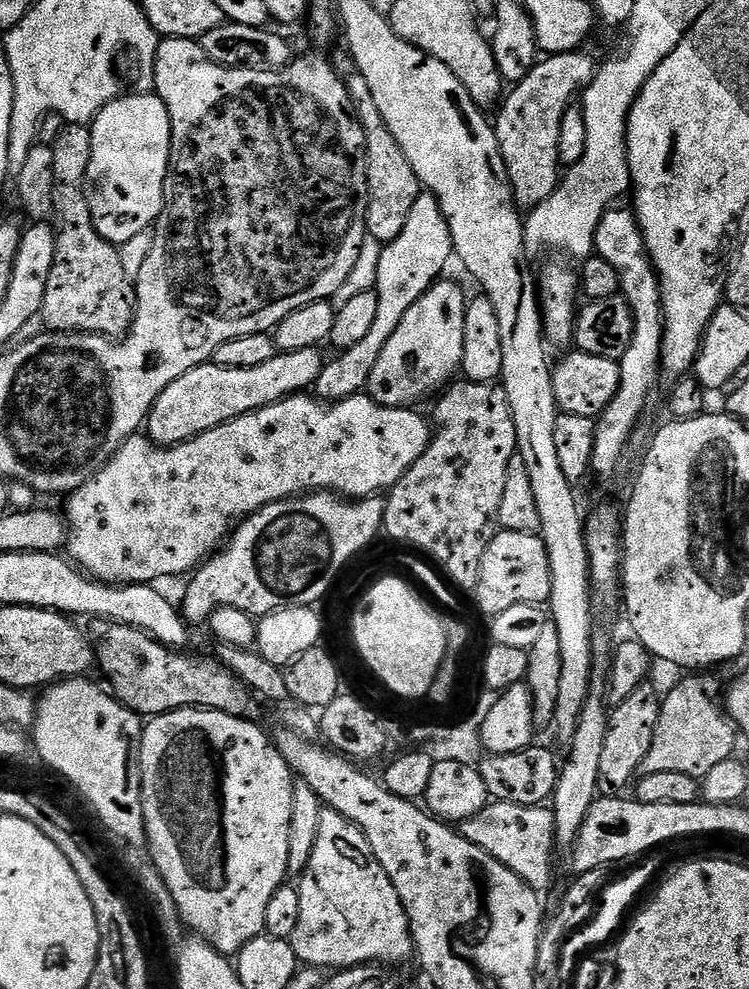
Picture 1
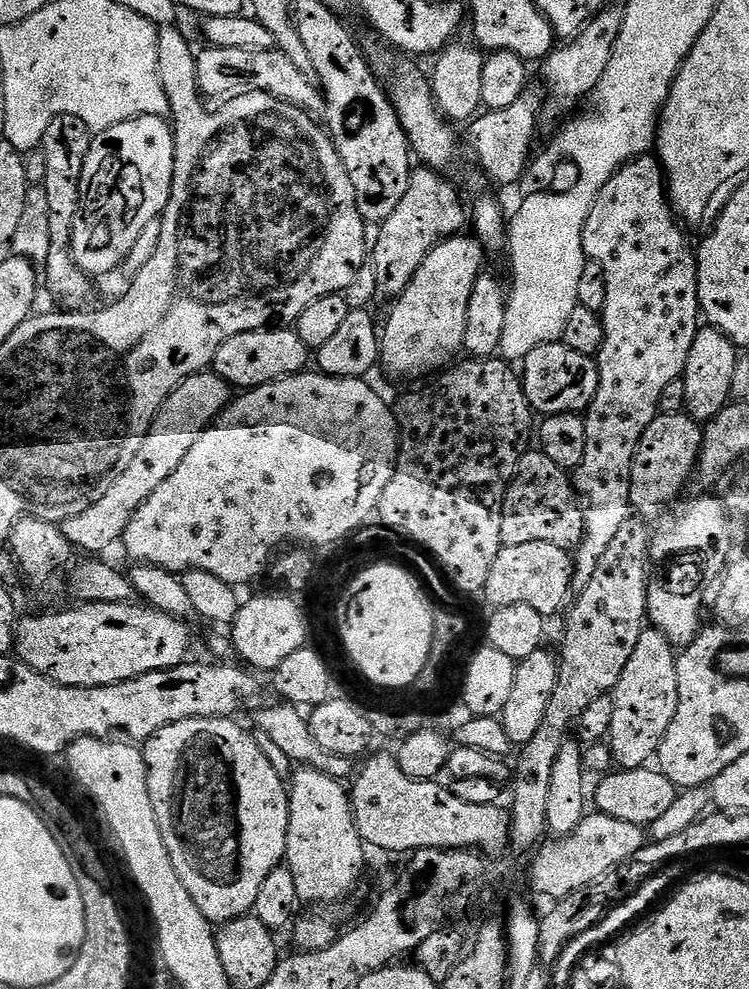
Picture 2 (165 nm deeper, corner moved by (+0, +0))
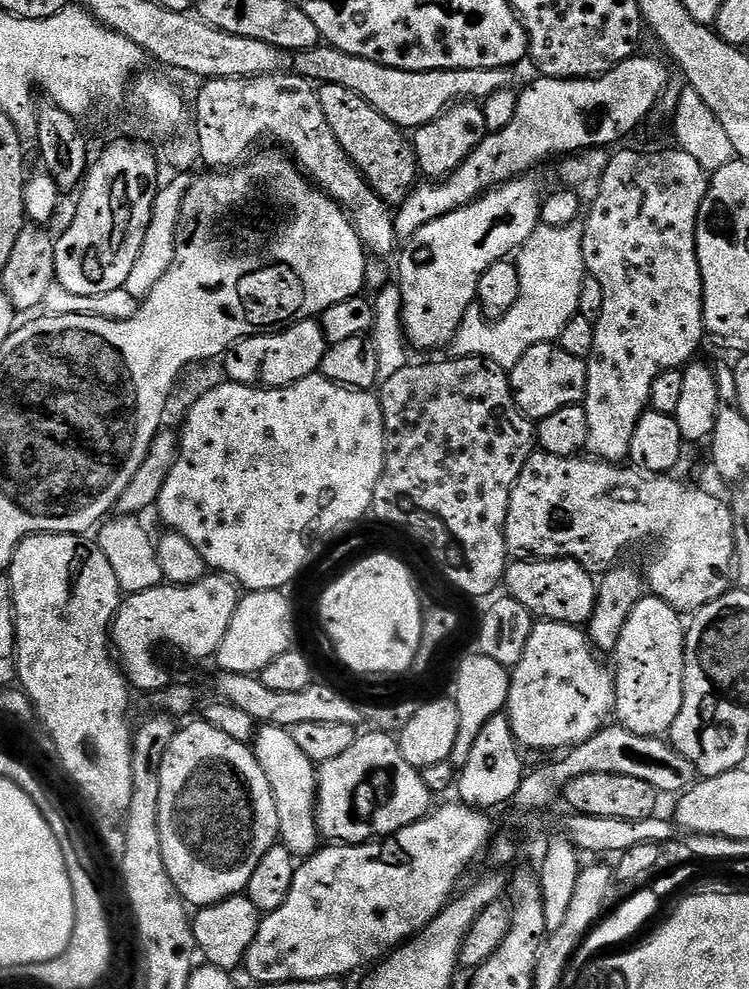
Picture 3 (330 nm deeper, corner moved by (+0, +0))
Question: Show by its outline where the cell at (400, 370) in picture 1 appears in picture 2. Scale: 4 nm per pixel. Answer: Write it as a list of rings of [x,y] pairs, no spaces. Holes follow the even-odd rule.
[[[457,234],[451,240],[442,241],[426,262],[418,266],[418,274],[414,274],[410,286],[393,303],[396,305],[388,321],[382,324],[380,359],[382,368],[390,375],[404,380],[431,377],[447,369],[461,355],[466,306],[470,306],[470,290],[474,290],[476,277],[481,275],[480,263],[484,256],[486,252],[479,240],[468,234]]]

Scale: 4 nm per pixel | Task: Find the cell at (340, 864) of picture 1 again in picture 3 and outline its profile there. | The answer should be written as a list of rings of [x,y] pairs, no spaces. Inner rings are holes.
[[[273,724],[263,725],[257,731],[254,751],[262,766],[262,774],[266,774],[266,782],[270,782],[274,802],[278,810],[280,823],[279,839],[285,848],[292,851],[297,858],[307,858],[317,851],[322,837],[316,826],[316,777],[317,765],[305,752],[294,743],[291,731]]]

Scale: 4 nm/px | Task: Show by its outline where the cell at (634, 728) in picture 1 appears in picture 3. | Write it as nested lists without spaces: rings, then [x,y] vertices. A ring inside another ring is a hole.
[[[645,594],[638,606],[630,610],[630,618],[626,618],[626,626],[622,626],[614,651],[614,720],[619,727],[643,736],[663,737],[671,733],[684,697],[686,624],[680,620],[683,620],[681,613],[651,594]]]

